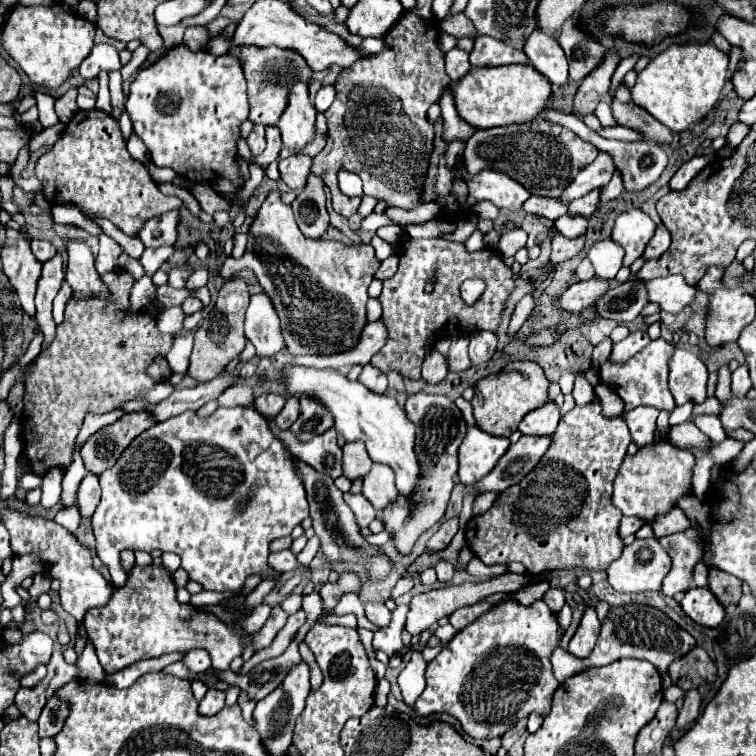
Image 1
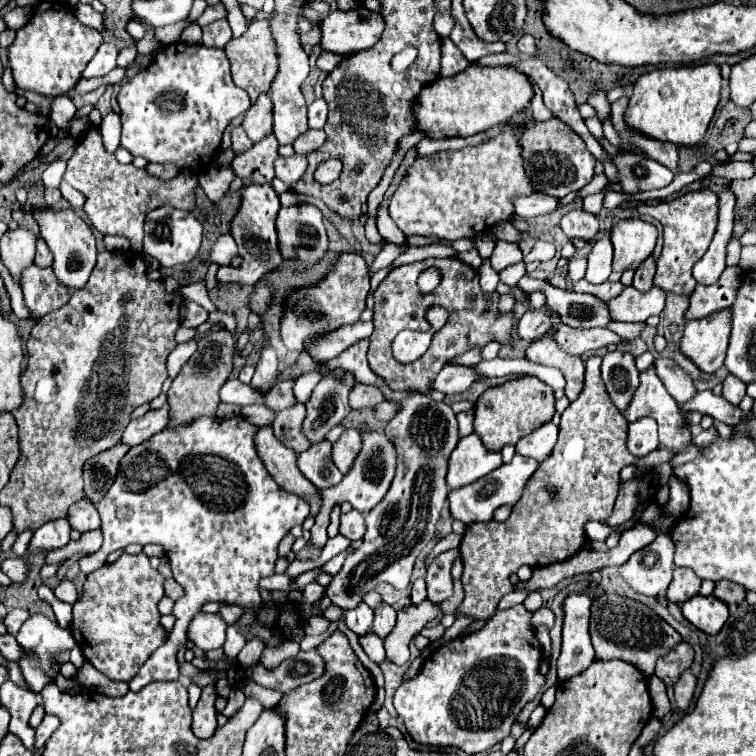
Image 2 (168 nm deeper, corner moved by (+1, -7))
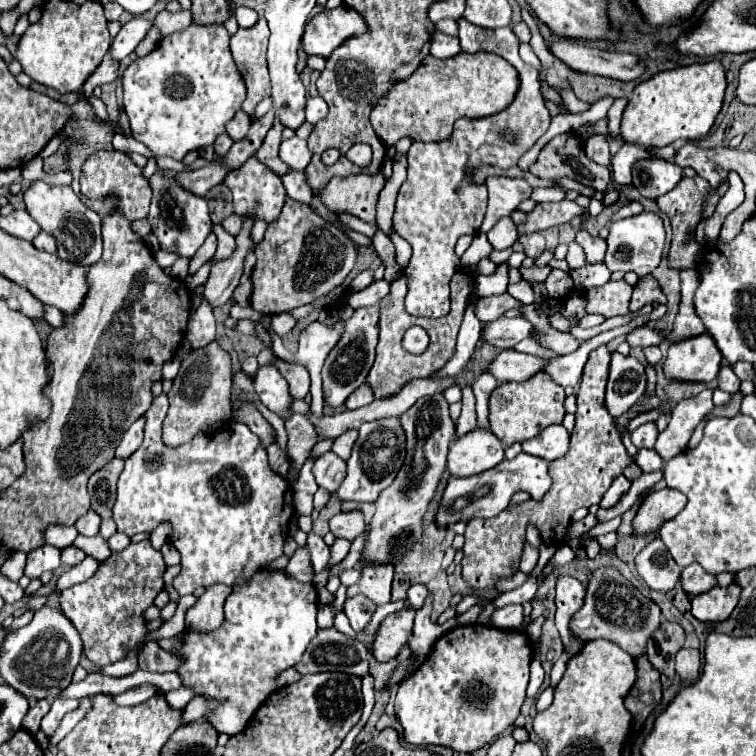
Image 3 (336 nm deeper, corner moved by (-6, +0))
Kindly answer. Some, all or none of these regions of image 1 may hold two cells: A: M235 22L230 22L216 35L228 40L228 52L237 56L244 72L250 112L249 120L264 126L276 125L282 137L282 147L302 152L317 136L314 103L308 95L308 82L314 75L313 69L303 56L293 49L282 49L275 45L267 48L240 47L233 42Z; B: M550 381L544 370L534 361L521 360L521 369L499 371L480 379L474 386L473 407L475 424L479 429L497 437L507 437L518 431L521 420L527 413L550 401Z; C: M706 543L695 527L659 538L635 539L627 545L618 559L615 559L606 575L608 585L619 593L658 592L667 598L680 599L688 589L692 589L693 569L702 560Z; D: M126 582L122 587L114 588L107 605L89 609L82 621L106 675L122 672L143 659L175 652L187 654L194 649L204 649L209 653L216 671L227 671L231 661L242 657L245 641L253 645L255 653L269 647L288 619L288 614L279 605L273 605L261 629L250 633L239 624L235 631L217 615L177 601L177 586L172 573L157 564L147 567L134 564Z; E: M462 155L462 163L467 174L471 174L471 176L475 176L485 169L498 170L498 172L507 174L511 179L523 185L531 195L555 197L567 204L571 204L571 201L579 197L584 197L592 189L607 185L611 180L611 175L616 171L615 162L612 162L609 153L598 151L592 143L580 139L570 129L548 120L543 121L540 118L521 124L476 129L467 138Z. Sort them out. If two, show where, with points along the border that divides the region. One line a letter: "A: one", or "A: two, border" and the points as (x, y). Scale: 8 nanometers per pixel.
A: two, border (307, 82), (297, 81), (289, 89), (286, 107), (276, 123)
B: one
C: two, border (657, 538), (656, 540), (666, 550), (671, 562), (670, 568), (661, 581), (659, 592)
D: one
E: two, border (599, 151), (590, 163), (572, 179), (558, 198)

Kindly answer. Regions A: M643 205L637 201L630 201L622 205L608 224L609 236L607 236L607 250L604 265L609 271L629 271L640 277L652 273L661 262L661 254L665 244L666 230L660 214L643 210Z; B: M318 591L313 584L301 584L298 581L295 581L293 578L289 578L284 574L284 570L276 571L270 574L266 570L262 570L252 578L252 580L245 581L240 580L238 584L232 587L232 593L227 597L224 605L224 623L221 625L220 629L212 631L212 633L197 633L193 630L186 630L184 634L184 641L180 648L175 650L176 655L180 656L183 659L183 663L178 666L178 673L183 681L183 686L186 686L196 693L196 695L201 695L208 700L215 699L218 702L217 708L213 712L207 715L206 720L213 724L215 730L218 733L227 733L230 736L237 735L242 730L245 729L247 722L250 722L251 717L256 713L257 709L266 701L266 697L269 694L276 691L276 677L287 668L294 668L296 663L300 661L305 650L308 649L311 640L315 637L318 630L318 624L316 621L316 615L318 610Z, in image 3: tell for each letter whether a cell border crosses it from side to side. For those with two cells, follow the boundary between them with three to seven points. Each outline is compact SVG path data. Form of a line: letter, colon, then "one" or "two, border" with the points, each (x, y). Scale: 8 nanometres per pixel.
A: two, border (642, 209), (637, 214), (611, 221)
B: one

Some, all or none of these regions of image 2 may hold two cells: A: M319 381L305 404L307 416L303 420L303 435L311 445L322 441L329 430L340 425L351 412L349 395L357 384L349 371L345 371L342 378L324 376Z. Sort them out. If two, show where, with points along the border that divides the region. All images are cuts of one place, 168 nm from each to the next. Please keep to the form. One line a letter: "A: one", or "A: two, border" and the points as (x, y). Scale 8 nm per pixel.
A: one

